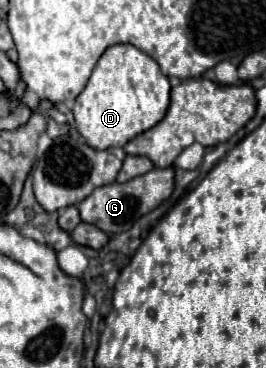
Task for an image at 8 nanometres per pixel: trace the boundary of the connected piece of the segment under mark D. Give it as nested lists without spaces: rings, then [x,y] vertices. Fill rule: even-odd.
[[[130,44],[110,46],[98,60],[86,88],[72,108],[74,122],[88,146],[108,150],[124,146],[128,140],[158,124],[170,104],[170,82],[160,66]]]

